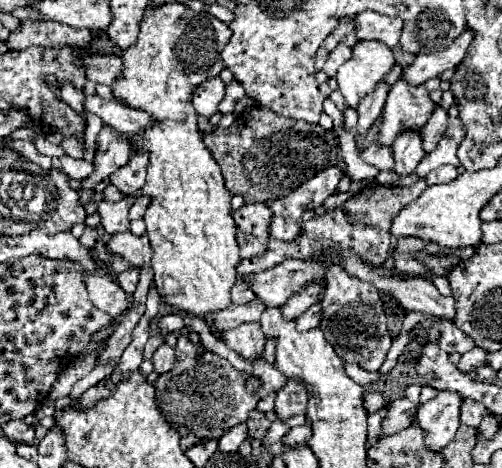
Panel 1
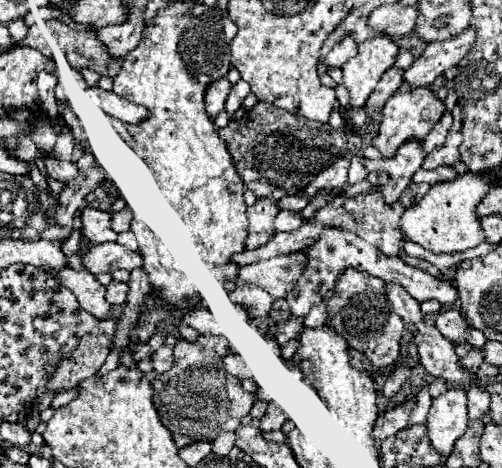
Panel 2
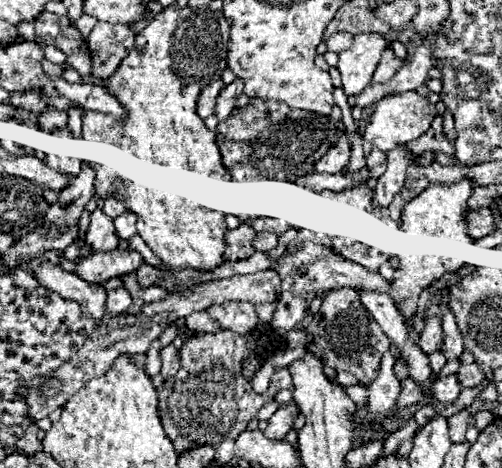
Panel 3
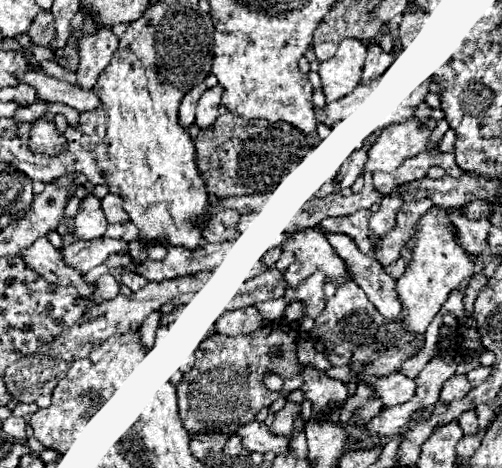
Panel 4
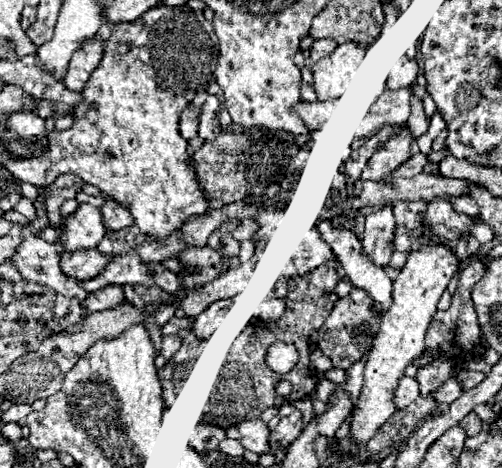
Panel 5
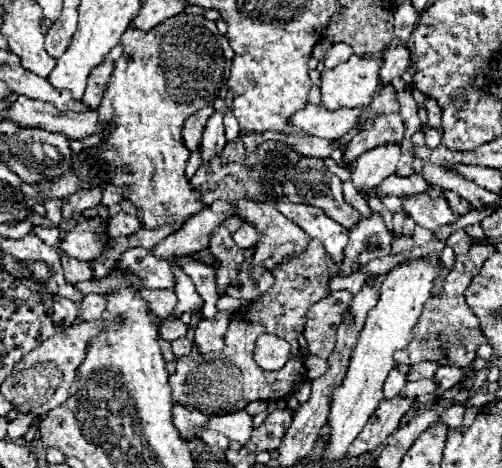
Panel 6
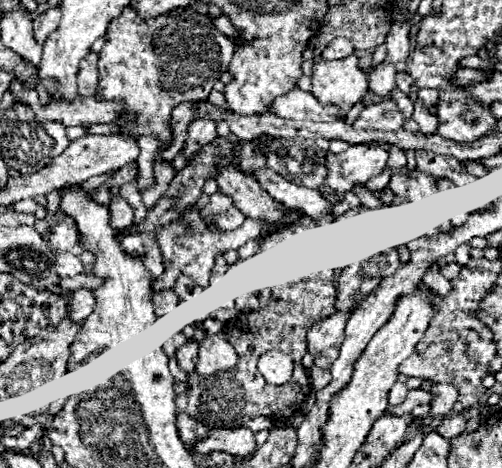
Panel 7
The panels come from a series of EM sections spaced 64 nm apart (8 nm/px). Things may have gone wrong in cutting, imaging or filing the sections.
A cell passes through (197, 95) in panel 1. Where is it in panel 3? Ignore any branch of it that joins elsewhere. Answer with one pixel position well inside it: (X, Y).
(206, 104)

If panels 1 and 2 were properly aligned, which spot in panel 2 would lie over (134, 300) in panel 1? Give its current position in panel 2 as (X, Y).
(128, 304)

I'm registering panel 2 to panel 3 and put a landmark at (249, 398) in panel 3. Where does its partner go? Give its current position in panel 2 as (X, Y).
(243, 394)

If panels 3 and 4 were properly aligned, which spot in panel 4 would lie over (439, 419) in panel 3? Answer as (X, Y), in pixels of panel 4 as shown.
(453, 413)

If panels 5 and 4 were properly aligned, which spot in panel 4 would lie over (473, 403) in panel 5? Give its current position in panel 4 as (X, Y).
(469, 403)

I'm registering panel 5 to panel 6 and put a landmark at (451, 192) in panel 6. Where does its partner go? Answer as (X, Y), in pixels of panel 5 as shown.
(453, 193)

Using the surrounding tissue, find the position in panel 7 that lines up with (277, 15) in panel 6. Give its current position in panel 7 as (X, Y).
(275, 10)

